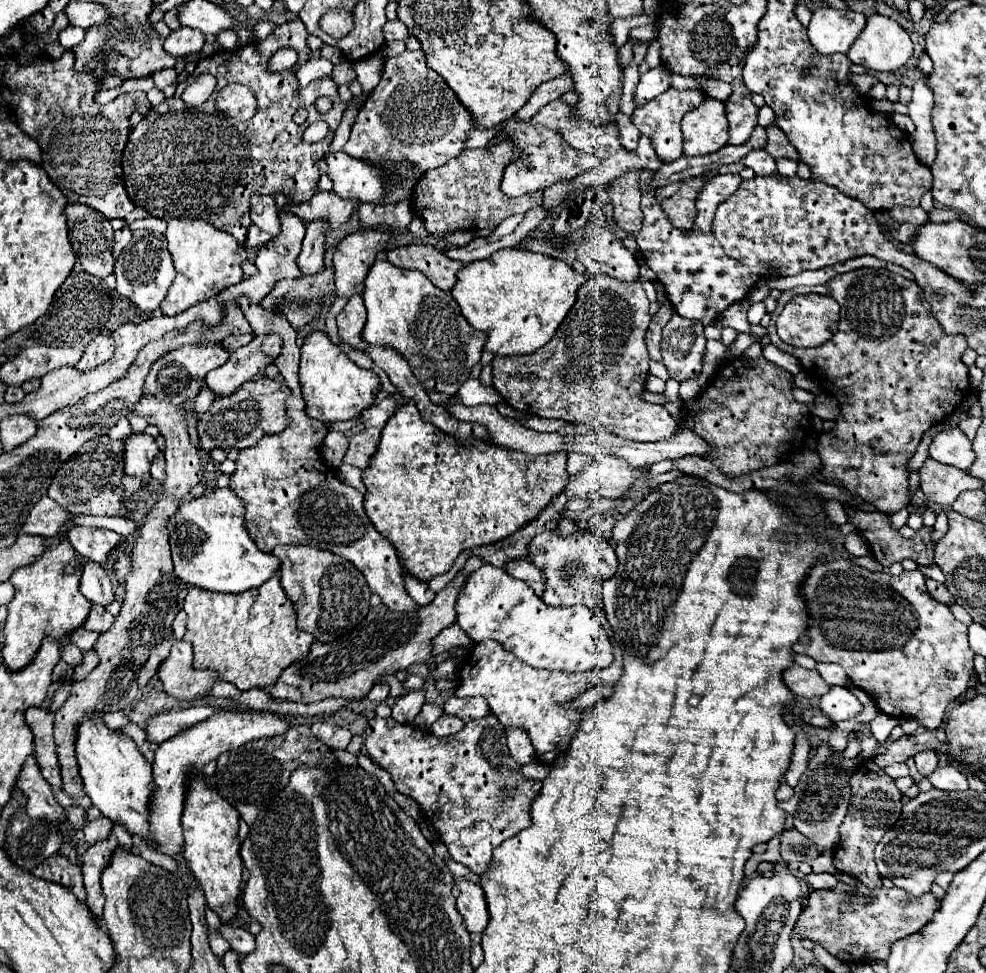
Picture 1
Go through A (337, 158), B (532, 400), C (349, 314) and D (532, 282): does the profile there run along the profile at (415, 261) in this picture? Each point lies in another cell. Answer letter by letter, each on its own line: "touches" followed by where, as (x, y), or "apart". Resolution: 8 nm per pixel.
A: apart
B: apart
C: apart
D: touches (456, 277)

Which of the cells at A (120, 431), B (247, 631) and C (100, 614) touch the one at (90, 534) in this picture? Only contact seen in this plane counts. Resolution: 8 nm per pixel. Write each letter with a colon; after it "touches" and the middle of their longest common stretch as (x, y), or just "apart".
A: apart
B: apart
C: apart

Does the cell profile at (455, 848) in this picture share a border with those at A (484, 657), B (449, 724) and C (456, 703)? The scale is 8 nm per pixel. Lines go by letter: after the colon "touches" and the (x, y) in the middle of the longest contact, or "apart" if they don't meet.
A: touches (498, 720)
B: touches (446, 737)
C: touches (477, 718)

